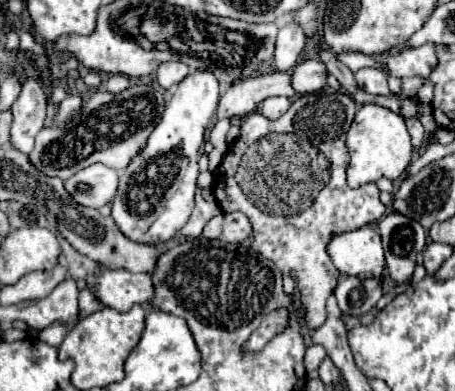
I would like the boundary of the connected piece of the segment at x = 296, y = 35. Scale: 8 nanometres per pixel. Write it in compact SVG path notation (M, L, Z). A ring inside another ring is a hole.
M293 20L289 24L285 24L275 40L275 66L279 70L291 70L297 60L299 54L305 48L305 32L299 24L295 24Z

